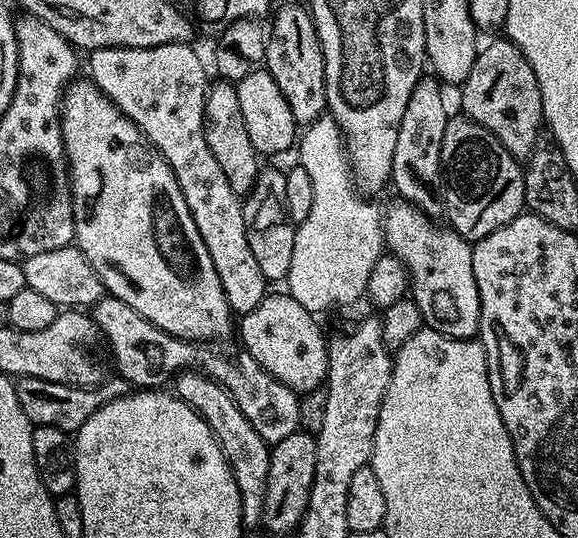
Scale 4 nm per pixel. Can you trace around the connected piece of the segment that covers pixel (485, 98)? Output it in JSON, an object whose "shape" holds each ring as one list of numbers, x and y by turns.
{"shape":[[508,38,493,40,482,47,471,66,471,74,467,74,465,83,460,85,460,111,469,119,479,122,503,146,518,158,527,158,539,143,541,128,543,132,543,102,539,94,539,82,535,82,535,70,531,70,531,62]]}

